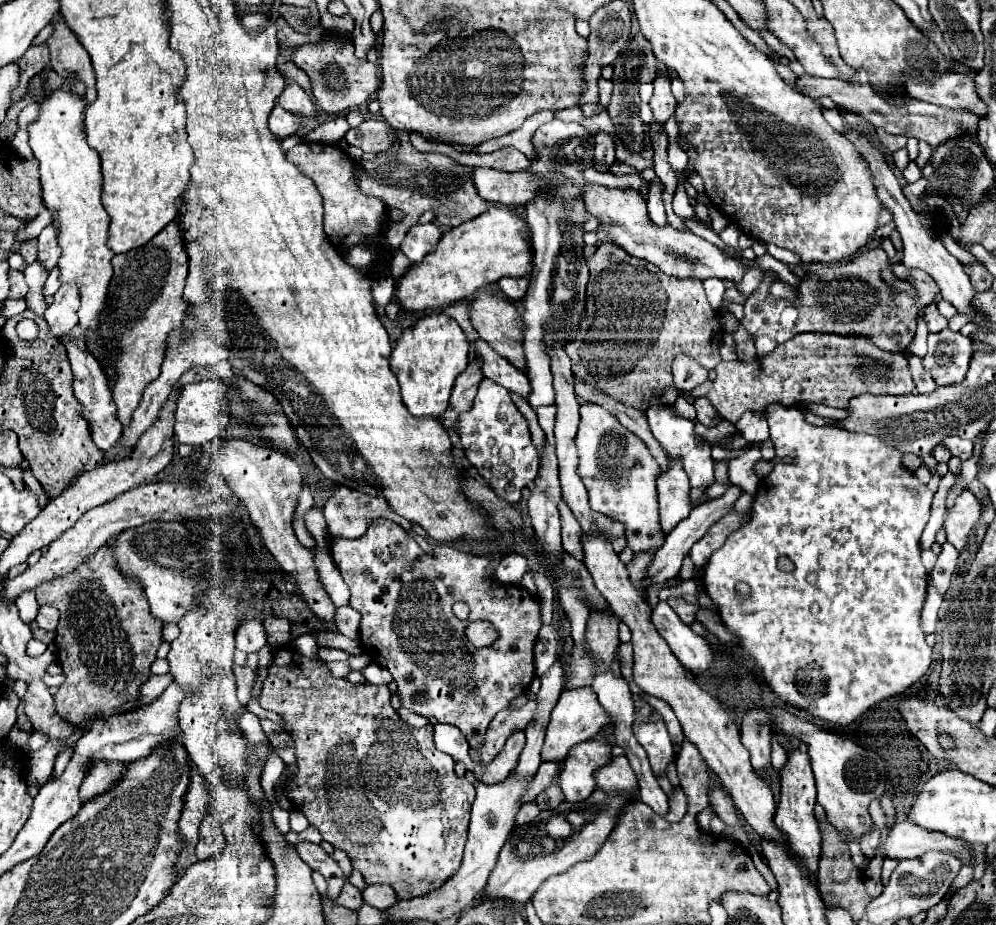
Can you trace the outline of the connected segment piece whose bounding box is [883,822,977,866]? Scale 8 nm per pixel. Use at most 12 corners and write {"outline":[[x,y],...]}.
{"outline":[[899,822],[885,842],[889,858],[953,854],[975,866],[973,846],[913,822]]}

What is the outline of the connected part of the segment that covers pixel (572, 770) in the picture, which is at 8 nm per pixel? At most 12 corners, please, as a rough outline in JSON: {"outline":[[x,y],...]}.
{"outline":[[605,738],[579,742],[559,776],[567,802],[595,790],[595,770],[613,760]]}

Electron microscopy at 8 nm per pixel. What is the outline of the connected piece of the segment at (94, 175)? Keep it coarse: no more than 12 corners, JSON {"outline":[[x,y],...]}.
{"outline":[[61,86],[27,126],[59,280],[83,340],[113,276],[101,162],[83,96]]}

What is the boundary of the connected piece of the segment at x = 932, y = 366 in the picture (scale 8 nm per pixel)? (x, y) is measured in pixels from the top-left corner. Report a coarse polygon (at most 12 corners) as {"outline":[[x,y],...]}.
{"outline":[[949,328],[929,334],[935,384],[963,382],[971,340]]}

